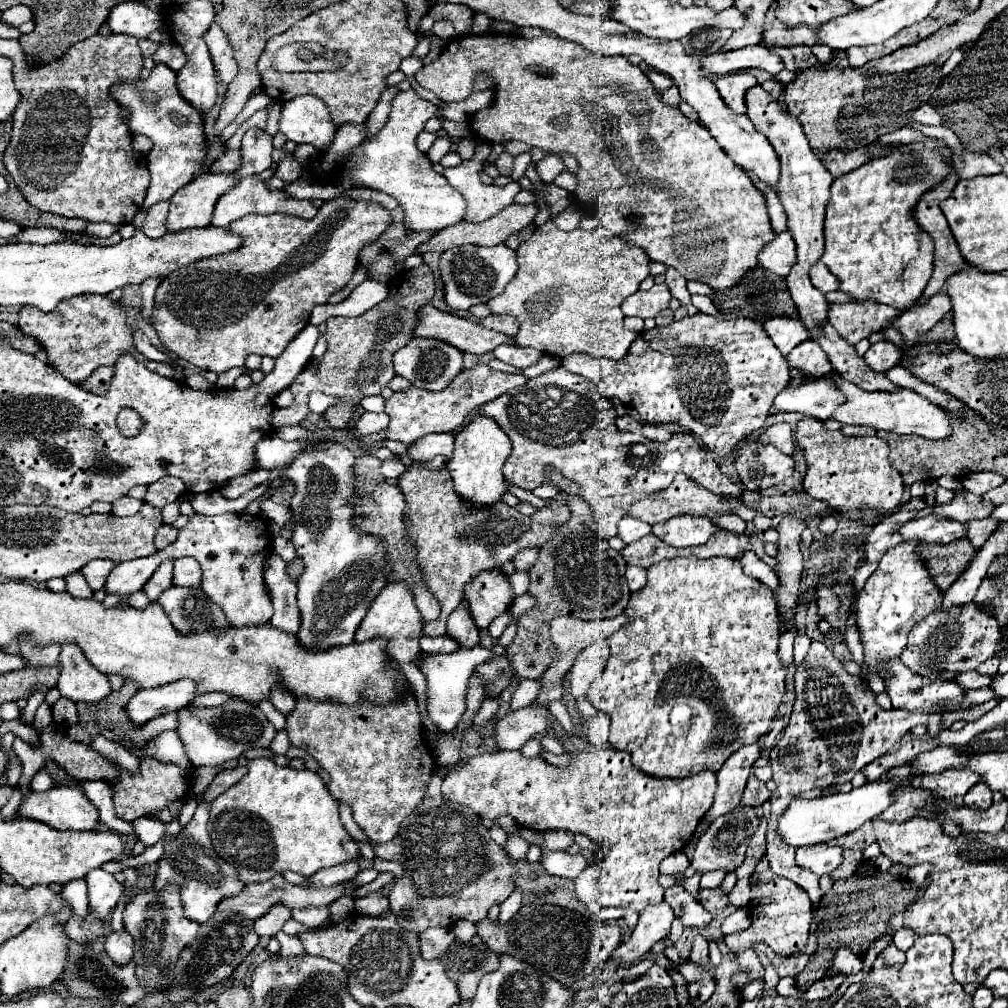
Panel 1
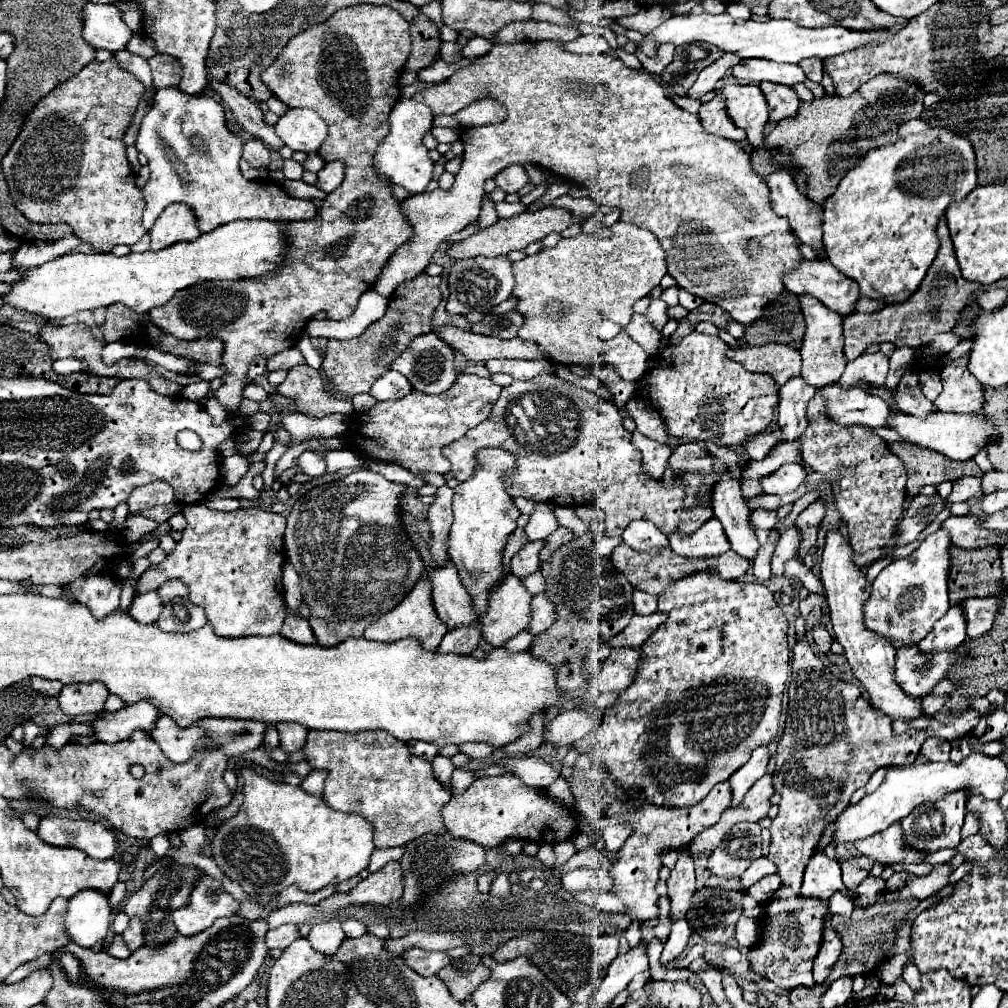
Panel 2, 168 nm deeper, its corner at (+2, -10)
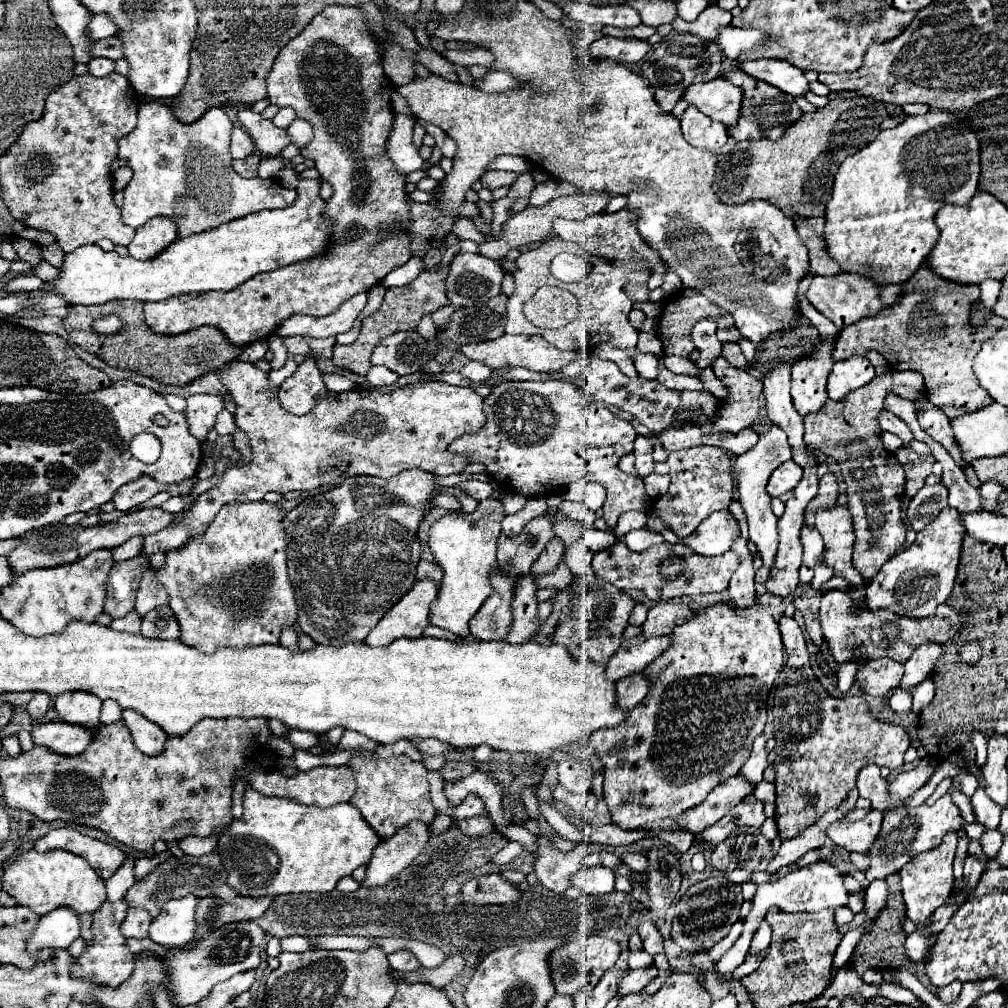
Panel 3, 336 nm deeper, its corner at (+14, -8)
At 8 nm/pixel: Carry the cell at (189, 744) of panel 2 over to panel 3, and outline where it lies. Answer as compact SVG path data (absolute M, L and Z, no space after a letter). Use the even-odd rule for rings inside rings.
M122 710L122 720L128 726L138 750L148 756L156 756L164 750L166 734L160 726L142 718L142 714L138 714L136 710Z

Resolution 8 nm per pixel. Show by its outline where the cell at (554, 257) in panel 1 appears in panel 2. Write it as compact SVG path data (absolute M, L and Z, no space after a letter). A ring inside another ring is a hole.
M616 222L614 226L604 228L596 234L578 234L574 238L562 238L556 246L542 248L538 254L514 262L512 270L516 276L512 296L518 300L514 310L524 316L524 324L518 332L518 338L538 344L544 356L558 364L586 368L590 368L592 364L608 364L620 374L622 380L638 380L646 372L648 354L624 332L624 326L632 318L634 302L650 294L652 288L656 288L662 276L668 272L664 250L652 232L628 222ZM552 300L566 306L564 314L546 314L546 304Z

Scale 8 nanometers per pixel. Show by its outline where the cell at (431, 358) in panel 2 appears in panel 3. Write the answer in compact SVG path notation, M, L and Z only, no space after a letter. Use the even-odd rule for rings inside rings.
M396 332L382 338L370 362L382 364L400 376L418 372L430 360L430 346L418 332Z

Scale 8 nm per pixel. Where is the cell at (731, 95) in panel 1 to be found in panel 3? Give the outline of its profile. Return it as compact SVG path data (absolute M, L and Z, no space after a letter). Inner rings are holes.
M694 106L686 108L680 124L682 124L682 134L690 146L698 146L702 150L716 152L720 146L728 142L726 126L710 120L706 114L696 110Z

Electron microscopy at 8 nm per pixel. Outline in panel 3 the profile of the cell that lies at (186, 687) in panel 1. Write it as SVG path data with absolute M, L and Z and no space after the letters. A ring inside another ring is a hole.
M68 722L38 724L32 730L32 740L36 746L44 746L62 756L78 756L96 738L96 732L88 732L82 726L72 726Z

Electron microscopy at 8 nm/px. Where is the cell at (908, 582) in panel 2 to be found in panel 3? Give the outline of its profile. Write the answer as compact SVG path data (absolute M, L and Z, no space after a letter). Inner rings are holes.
M944 508L924 530L918 532L912 546L892 556L892 560L882 566L874 580L870 580L870 584L866 586L866 602L870 610L892 610L900 616L910 618L932 616L934 610L952 594L964 536L966 530L960 522L960 512Z

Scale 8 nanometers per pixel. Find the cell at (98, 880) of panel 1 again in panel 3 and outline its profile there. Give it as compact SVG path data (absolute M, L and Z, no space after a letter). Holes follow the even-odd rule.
M58 908L42 916L26 942L28 954L36 956L44 948L68 948L80 936L80 918L68 908Z

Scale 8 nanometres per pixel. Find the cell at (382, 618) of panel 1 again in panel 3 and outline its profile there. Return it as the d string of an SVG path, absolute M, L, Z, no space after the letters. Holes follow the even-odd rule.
M418 580L408 594L378 622L368 634L368 646L388 646L398 638L420 638L430 624L430 604L438 596L438 588L432 580Z

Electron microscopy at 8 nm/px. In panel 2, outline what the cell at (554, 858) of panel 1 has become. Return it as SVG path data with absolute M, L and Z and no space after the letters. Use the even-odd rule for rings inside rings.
M576 868L564 874L560 882L570 894L584 892L584 890L610 890L612 888L608 870L594 870L594 868Z

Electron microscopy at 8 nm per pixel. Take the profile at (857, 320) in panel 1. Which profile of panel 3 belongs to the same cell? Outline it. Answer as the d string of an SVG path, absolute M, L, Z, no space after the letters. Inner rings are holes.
M926 264L918 268L918 272L904 284L904 296L900 298L898 304L882 310L874 318L864 318L852 326L846 326L834 346L834 360L846 360L850 356L866 356L868 350L876 350L886 358L890 368L894 370L914 370L924 376L924 386L926 386L926 398L948 418L960 418L964 414L972 414L988 404L992 404L992 396L980 386L978 378L974 376L972 362L976 354L980 352L980 346L992 338L992 334L998 330L996 326L980 326L978 330L972 330L970 326L970 308L972 304L980 298L980 288L976 284L956 284L956 282L946 282L944 278L938 278L936 274L930 272Z

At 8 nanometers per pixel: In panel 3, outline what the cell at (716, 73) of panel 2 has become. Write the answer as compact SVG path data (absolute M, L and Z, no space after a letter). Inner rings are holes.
M658 88L658 90L654 92L654 96L656 96L656 102L658 102L658 106L660 106L660 112L666 114L666 112L672 112L672 108L676 106L676 102L682 98L682 90L672 90L672 92L668 92L668 90L664 90L664 88Z

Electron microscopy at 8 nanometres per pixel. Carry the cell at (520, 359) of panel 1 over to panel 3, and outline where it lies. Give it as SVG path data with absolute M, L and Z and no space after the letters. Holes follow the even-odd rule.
M468 362L466 366L460 368L460 374L462 374L462 378L468 378L472 382L484 382L490 378L492 370L488 366L482 366L480 362Z

